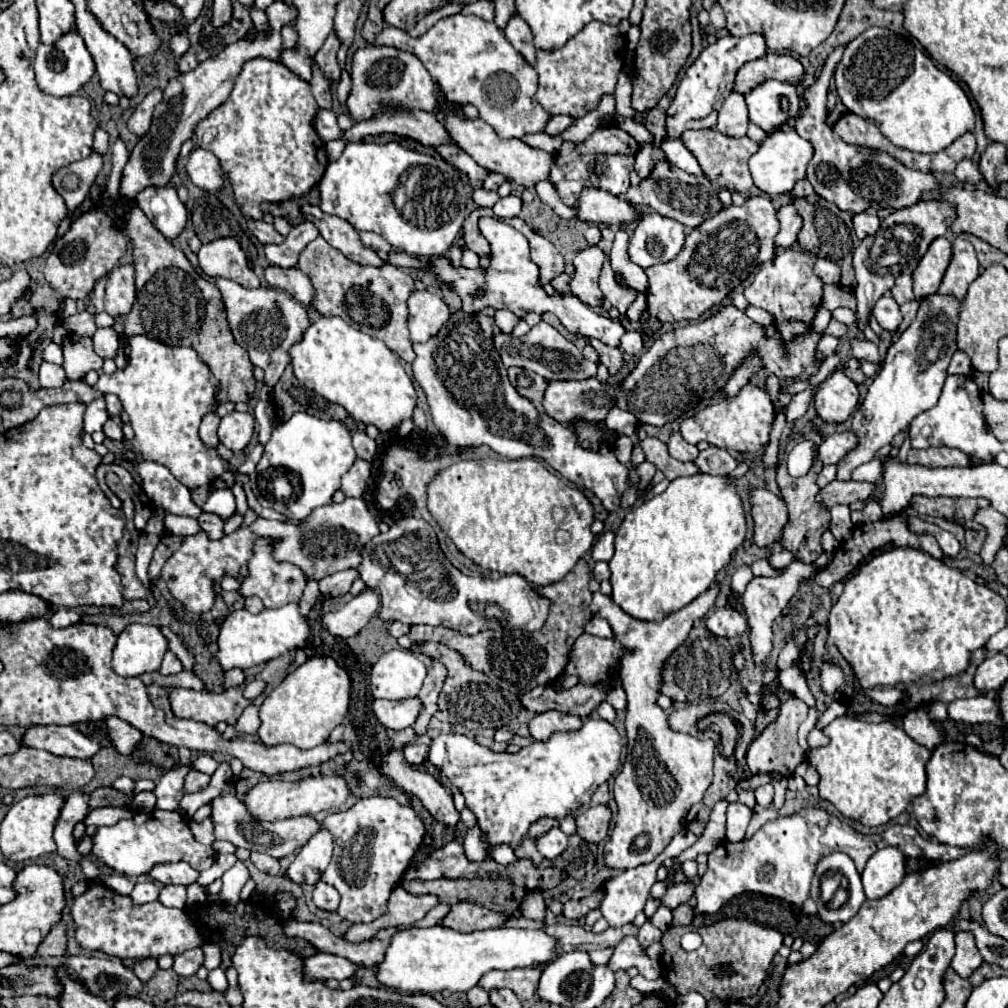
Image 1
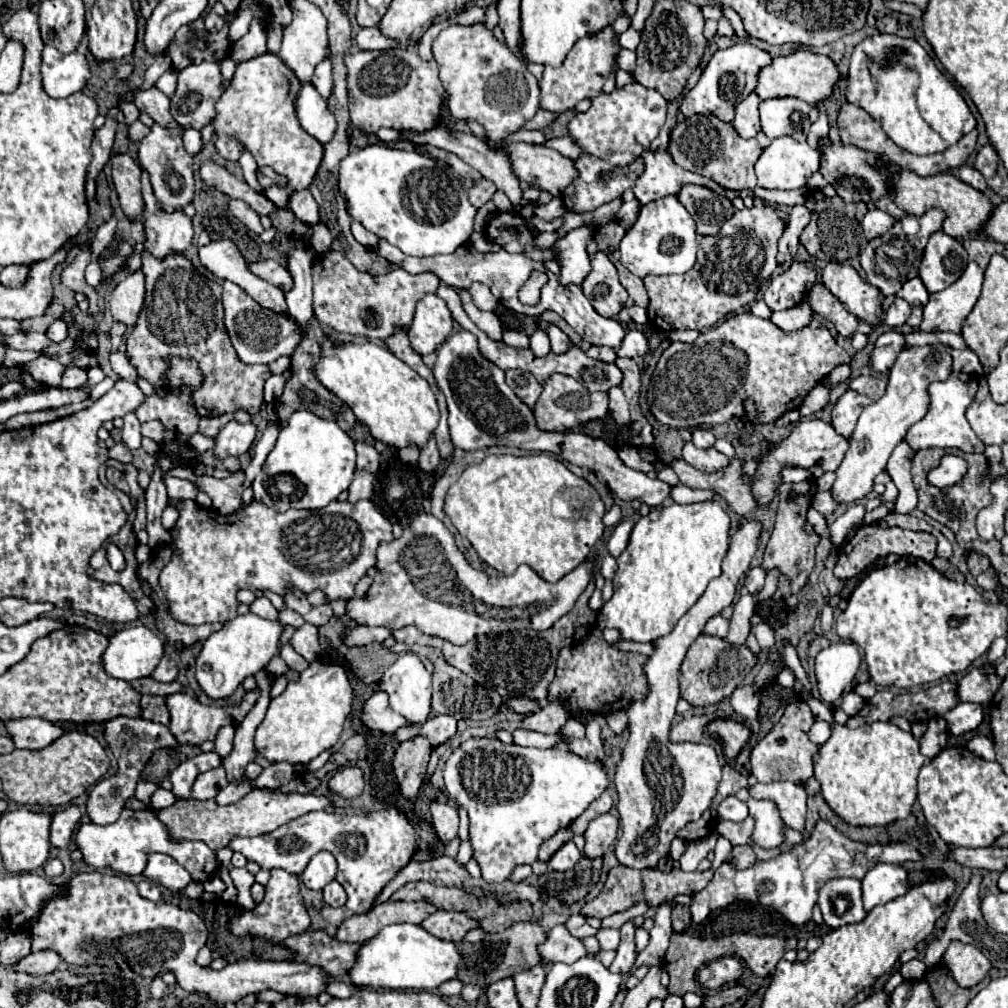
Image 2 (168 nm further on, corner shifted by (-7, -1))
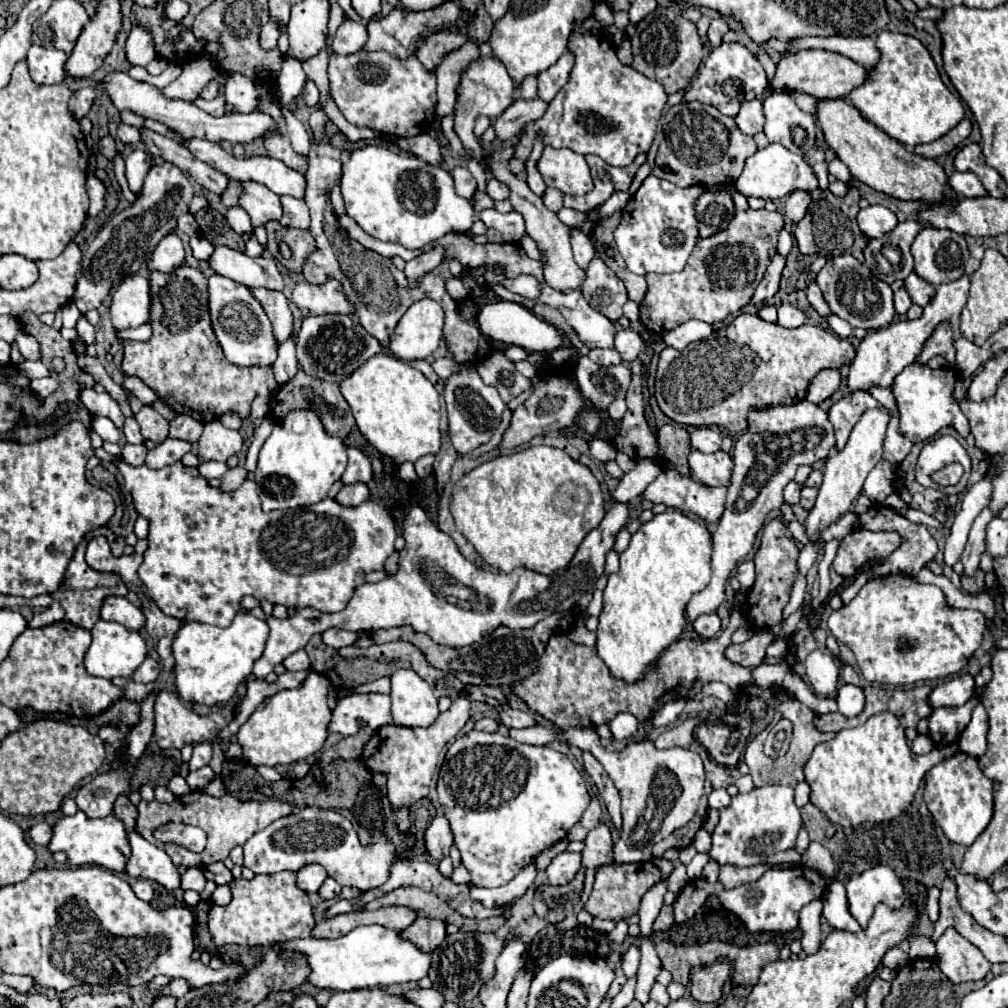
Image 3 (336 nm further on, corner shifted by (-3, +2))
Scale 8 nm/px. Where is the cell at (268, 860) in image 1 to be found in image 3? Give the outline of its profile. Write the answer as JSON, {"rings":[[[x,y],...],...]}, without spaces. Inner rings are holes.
{"rings":[[[282,871],[272,875],[256,875],[252,881],[238,879],[232,883],[232,901],[226,907],[214,905],[208,917],[208,929],[216,945],[260,945],[270,947],[280,941],[306,939],[316,925],[308,895],[296,885],[296,873]]]}

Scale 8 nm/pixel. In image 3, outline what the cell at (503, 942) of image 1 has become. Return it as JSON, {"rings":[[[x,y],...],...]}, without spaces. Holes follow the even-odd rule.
{"rings":[[[382,925],[356,927],[348,935],[342,935],[338,939],[308,937],[308,939],[296,939],[274,945],[274,949],[280,947],[306,955],[308,965],[312,967],[308,981],[318,989],[332,989],[332,991],[354,991],[366,987],[374,989],[380,985],[420,981],[428,977],[432,965],[432,953],[418,949],[410,939],[404,939],[398,931],[386,929]]]}

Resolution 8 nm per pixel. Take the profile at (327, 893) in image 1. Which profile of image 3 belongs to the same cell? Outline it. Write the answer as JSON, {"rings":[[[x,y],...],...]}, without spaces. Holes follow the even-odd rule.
{"rings":[[[328,877],[324,883],[322,883],[322,887],[318,889],[318,895],[322,897],[322,899],[334,899],[334,897],[338,897],[340,895],[340,885],[332,879],[332,877]]]}

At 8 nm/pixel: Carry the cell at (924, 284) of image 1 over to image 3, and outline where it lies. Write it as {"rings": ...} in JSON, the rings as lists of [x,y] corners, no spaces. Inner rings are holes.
{"rings":[[[924,227],[912,243],[916,273],[930,285],[950,283],[964,275],[966,241],[954,231]]]}

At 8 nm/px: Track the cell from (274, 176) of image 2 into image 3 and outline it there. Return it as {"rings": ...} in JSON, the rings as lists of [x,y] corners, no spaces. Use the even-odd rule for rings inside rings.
{"rings":[[[198,137],[184,139],[184,145],[190,149],[190,153],[194,157],[198,157],[200,161],[206,161],[210,167],[218,169],[220,173],[224,173],[232,181],[256,181],[256,183],[266,185],[276,195],[290,195],[294,199],[304,199],[304,193],[306,193],[306,179],[304,179],[304,175],[300,175],[298,171],[286,167],[278,159],[270,159],[270,157],[250,157],[250,159],[248,157],[240,157],[240,159],[236,159],[234,155],[226,153],[218,143],[202,141]]]}

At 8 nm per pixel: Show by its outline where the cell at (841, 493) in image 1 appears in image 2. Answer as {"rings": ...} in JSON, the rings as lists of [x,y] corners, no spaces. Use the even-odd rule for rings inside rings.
{"rings":[[[816,492],[814,498],[812,498],[812,506],[814,506],[820,514],[824,514],[824,516],[832,514],[832,512],[838,508],[838,504],[834,504],[830,492]]]}

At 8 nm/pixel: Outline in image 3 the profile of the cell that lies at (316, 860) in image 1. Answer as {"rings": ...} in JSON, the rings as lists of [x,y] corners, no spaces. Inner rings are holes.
{"rings":[[[310,863],[310,865],[304,865],[300,871],[298,871],[298,887],[304,889],[306,893],[314,893],[320,889],[320,885],[324,883],[326,879],[326,869],[318,863]]]}

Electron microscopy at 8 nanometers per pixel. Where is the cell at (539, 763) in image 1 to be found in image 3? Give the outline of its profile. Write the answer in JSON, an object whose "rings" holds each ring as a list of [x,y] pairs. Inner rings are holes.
{"rings":[[[472,729],[458,737],[446,753],[446,761],[438,777],[438,801],[450,819],[454,843],[460,849],[462,865],[472,875],[472,885],[500,887],[514,879],[522,867],[530,865],[540,851],[566,837],[582,817],[590,803],[590,795],[586,791],[584,777],[570,759],[566,759],[566,755],[550,747],[524,745],[500,733],[482,733]]]}

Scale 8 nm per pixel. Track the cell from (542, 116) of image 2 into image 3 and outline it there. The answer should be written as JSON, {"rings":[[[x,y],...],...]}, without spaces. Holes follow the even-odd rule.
{"rings":[[[516,99],[494,123],[496,137],[500,141],[512,141],[530,123],[546,113],[546,103],[542,99]]]}

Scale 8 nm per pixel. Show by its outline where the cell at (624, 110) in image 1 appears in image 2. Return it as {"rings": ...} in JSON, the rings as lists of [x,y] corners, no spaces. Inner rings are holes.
{"rings":[[[620,50],[618,52],[618,62],[620,62],[620,68],[632,72],[634,70],[634,60],[636,60],[636,54],[632,50]]]}

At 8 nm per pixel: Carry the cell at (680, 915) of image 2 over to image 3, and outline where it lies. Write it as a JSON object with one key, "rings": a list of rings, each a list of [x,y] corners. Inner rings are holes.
{"rings":[[[664,905],[658,919],[654,921],[654,931],[668,931],[674,925],[674,907],[672,905]]]}

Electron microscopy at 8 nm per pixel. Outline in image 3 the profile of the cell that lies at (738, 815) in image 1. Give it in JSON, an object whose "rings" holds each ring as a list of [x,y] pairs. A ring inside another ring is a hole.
{"rings":[[[714,789],[712,795],[708,797],[708,805],[710,805],[710,809],[722,811],[722,809],[730,807],[730,795],[724,789]]]}

